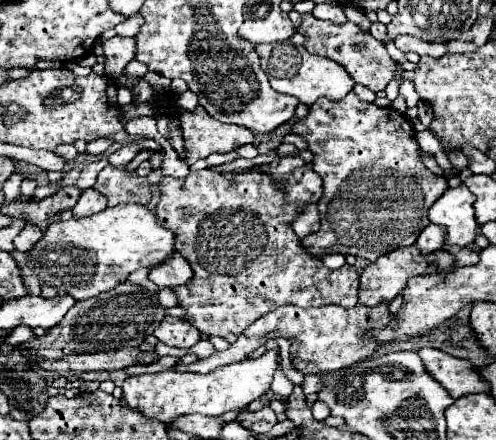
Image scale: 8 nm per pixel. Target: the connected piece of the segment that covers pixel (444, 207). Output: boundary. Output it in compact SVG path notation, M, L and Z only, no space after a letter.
M464 185L446 189L444 195L432 203L428 217L432 223L446 227L446 244L465 247L476 239L478 223L472 203L474 195Z

